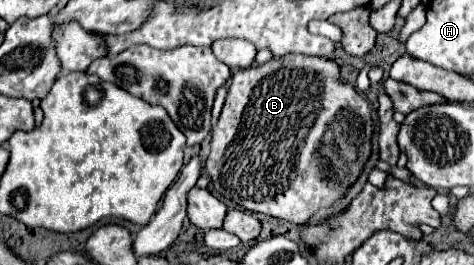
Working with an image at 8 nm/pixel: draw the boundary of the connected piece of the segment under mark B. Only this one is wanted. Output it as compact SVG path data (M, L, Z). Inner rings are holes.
M286 54L282 58L272 58L266 64L238 68L232 72L220 120L212 128L212 150L206 160L206 172L220 196L234 200L250 212L260 212L304 226L320 208L334 206L342 200L348 188L358 180L372 154L372 134L372 108L354 86L340 78L340 66L336 60ZM296 136L306 136L298 148L298 158ZM334 152L340 152L340 160L334 160Z

